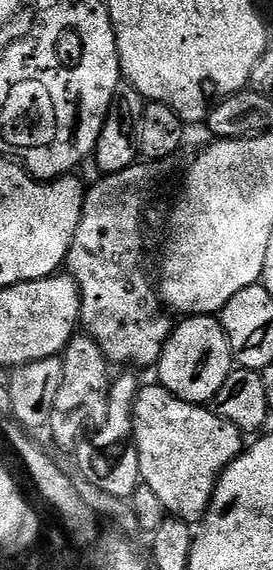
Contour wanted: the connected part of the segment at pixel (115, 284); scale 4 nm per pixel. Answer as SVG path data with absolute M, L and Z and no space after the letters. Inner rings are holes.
M136 161L128 169L114 175L103 174L102 180L87 190L82 198L80 225L72 237L72 245L66 254L65 270L78 287L80 293L80 327L85 334L96 341L98 348L111 364L131 363L134 367L153 368L164 345L170 339L172 330L171 316L164 306L155 284L150 283L142 268L142 210L154 191L158 179L157 166L146 161Z

